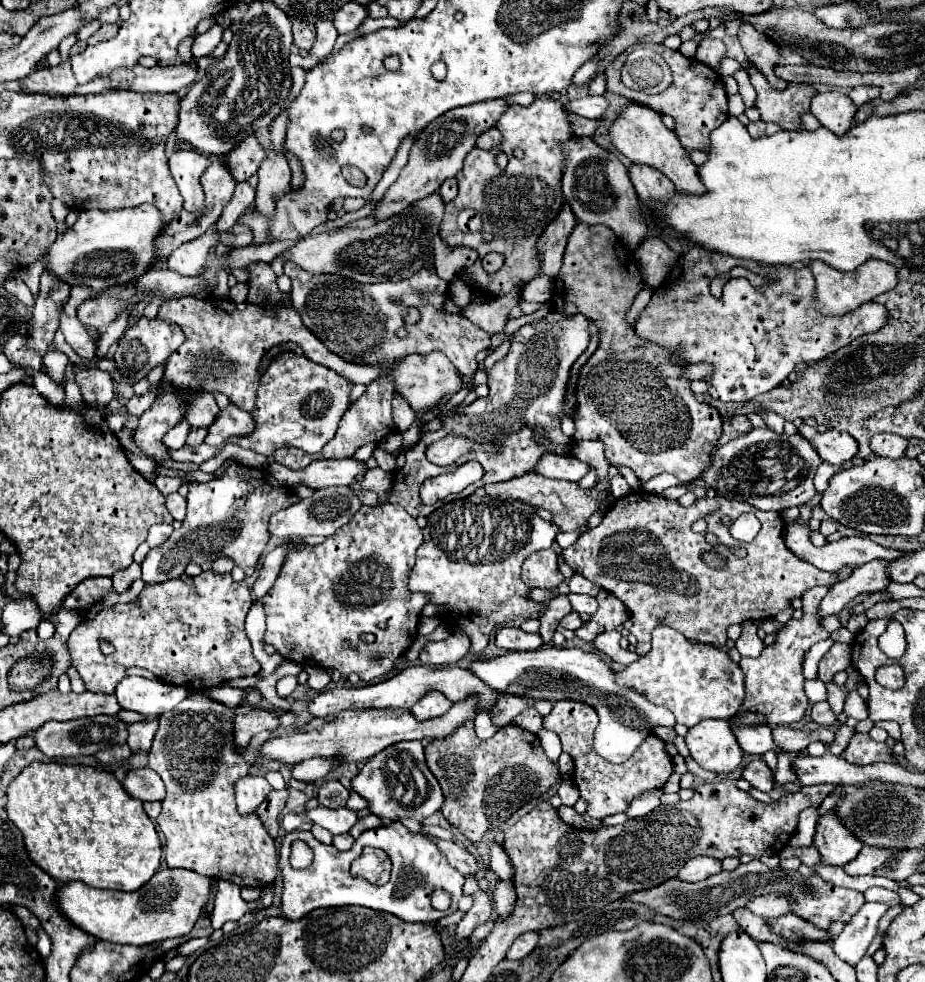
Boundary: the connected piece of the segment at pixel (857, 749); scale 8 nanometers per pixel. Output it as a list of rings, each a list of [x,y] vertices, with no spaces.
[[[855,734],[851,744],[845,748],[843,756],[853,764],[873,764],[877,760],[895,760],[891,748],[887,744],[875,742],[869,734]]]

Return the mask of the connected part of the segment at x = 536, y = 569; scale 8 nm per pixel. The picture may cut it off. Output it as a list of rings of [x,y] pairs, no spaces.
[[[541,550],[531,554],[523,564],[523,580],[531,588],[557,588],[565,578],[559,570],[555,550]]]

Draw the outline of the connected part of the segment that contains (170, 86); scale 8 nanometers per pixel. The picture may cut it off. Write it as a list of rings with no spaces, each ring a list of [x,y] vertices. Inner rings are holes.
[[[197,60],[189,64],[171,64],[171,66],[155,66],[143,68],[133,66],[129,70],[111,72],[93,84],[77,86],[75,94],[99,94],[109,88],[133,88],[135,92],[179,92],[181,88],[189,88],[197,82]]]

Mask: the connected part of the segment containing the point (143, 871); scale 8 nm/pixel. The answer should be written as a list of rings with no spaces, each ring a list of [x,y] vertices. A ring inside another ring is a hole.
[[[33,762],[29,764],[27,768],[21,770],[21,774],[17,778],[13,778],[13,782],[9,784],[7,788],[7,816],[9,820],[21,830],[23,834],[23,844],[25,844],[25,850],[29,854],[29,858],[41,866],[53,880],[65,884],[69,880],[81,880],[85,882],[87,886],[93,886],[93,888],[109,888],[109,890],[123,890],[123,892],[133,892],[133,890],[139,890],[159,868],[161,864],[161,842],[159,842],[159,836],[157,836],[157,830],[155,830],[155,824],[151,822],[151,818],[145,814],[143,810],[143,802],[137,800],[137,798],[131,798],[123,784],[115,778],[115,774],[111,772],[105,772],[101,768],[93,768],[93,766],[79,766],[79,764],[59,764],[59,762]]]

